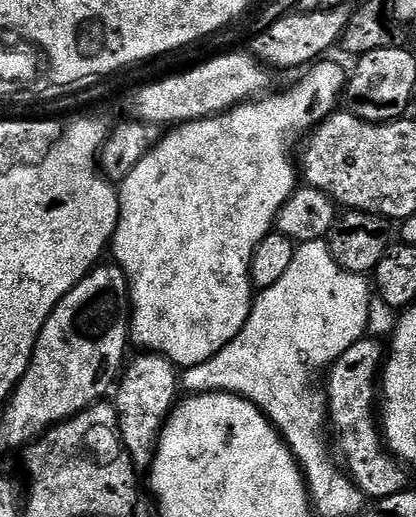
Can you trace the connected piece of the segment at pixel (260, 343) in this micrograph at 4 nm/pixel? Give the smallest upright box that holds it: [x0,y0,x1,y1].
[181,240,373,490]

